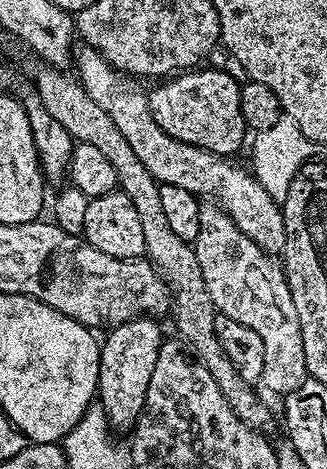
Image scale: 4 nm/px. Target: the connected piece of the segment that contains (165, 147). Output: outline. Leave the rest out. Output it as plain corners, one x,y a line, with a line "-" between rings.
80,48
77,53
77,65
78,61
79,73
77,73
77,77
84,91
109,113
118,130
129,141
129,146
133,147
134,154
141,159
141,163
148,168
148,171
159,183
173,187
185,187
185,191
194,193
200,199
214,199
223,206
226,213
233,219
233,223
239,225
239,230
249,239
253,239
253,243
257,243
264,252
272,255
282,254
285,247
285,223
280,202
271,198
269,191
265,191
265,187
261,187
261,183
256,177
250,172
245,173
235,165
230,165
232,163
230,160
220,157
217,153
210,153
201,147
193,147
189,143
181,143
177,139
173,139
173,135
165,135
165,131
161,131
161,127
157,127
157,123
153,123
153,115
149,111
147,102
147,93
143,91
135,93
135,85
131,82
134,80
112,67
95,49

